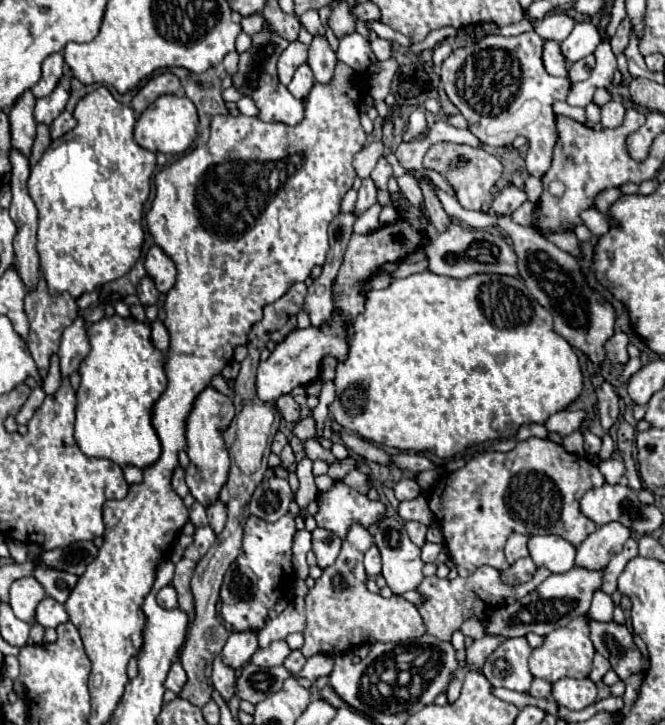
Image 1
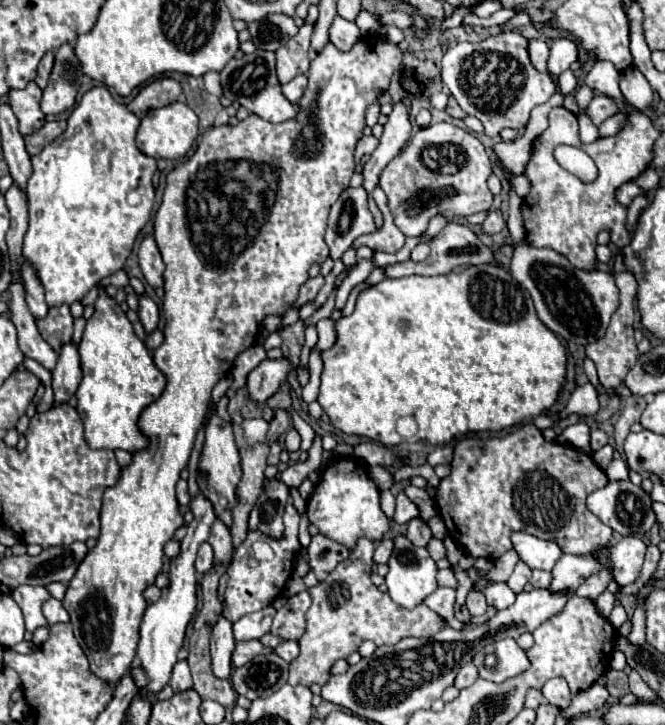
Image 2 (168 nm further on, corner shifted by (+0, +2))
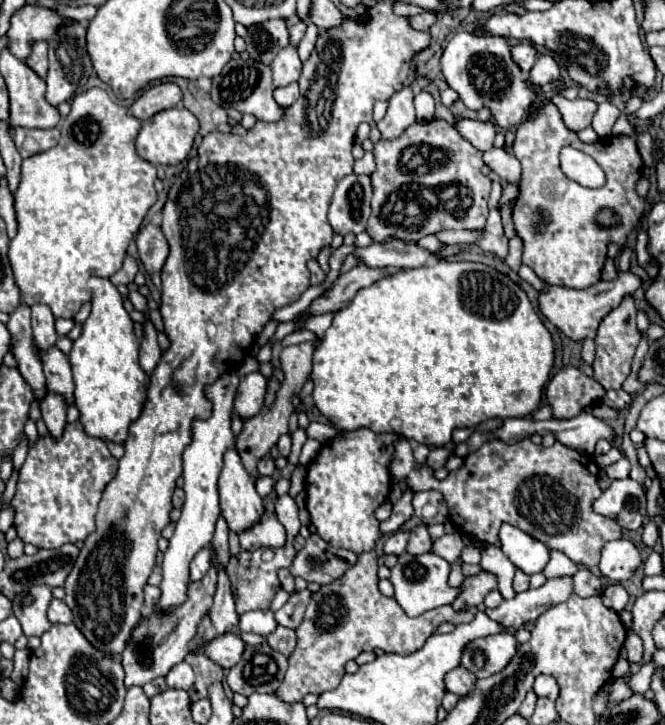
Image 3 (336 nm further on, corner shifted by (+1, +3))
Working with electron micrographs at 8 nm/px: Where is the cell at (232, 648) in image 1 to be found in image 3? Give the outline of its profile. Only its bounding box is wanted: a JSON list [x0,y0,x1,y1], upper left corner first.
[240,611,278,635]

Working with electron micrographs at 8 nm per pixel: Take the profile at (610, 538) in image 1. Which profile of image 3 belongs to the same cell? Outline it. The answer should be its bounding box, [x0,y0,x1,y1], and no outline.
[486,577,574,633]

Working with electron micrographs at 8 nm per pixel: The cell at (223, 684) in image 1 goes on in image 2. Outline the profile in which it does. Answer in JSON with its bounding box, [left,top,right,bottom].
[211,616,235,678]

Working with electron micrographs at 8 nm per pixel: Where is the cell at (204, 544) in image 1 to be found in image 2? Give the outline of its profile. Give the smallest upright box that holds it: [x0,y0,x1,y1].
[195,542,213,574]

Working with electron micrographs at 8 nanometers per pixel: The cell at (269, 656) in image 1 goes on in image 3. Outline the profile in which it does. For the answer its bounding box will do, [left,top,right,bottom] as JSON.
[204,633,246,669]

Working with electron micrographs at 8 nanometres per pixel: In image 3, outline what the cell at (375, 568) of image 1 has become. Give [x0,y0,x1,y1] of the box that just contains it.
[384,531,408,555]

